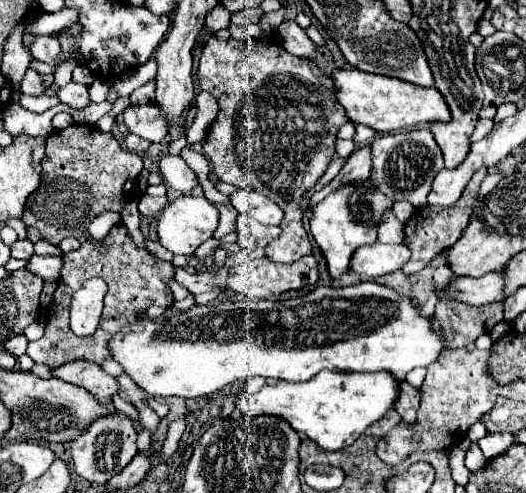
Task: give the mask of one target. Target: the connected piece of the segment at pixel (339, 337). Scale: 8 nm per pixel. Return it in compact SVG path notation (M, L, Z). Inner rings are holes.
M362 282L348 288L316 286L306 296L294 300L224 300L206 306L196 304L162 322L150 318L136 320L122 326L120 332L108 340L108 350L112 360L116 360L148 396L200 398L214 394L224 384L246 382L254 376L306 382L324 368L336 372L386 370L400 378L412 368L426 368L438 360L444 350L444 338L430 330L430 318L422 318L410 298L402 298L398 292L376 282Z

